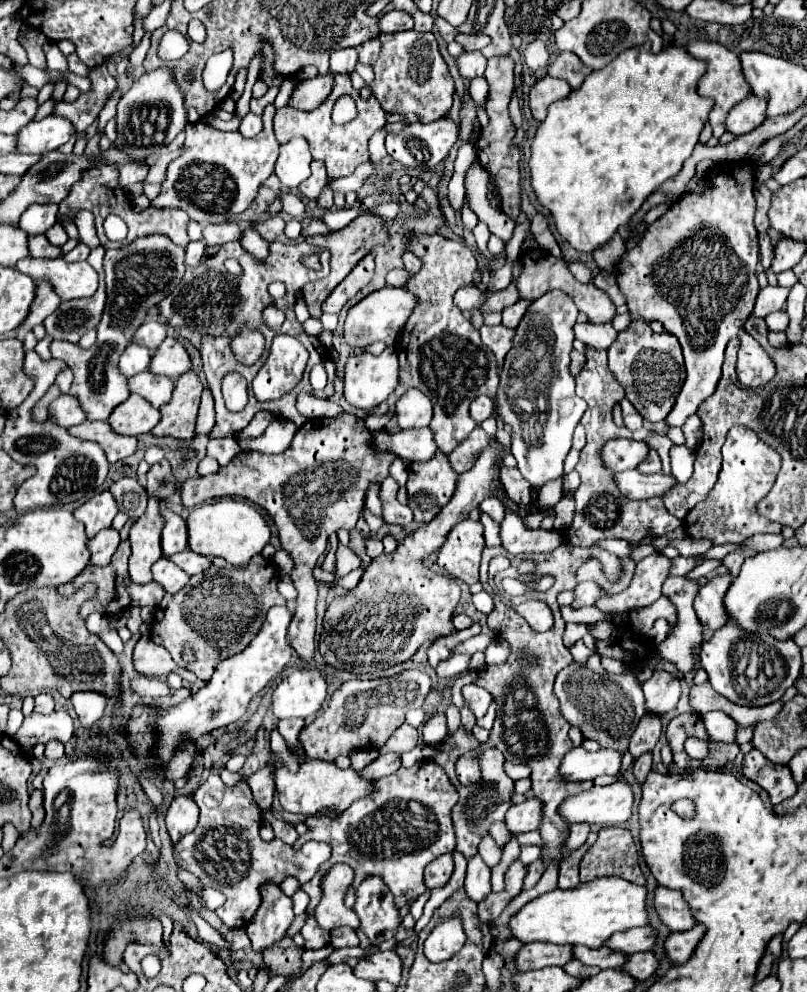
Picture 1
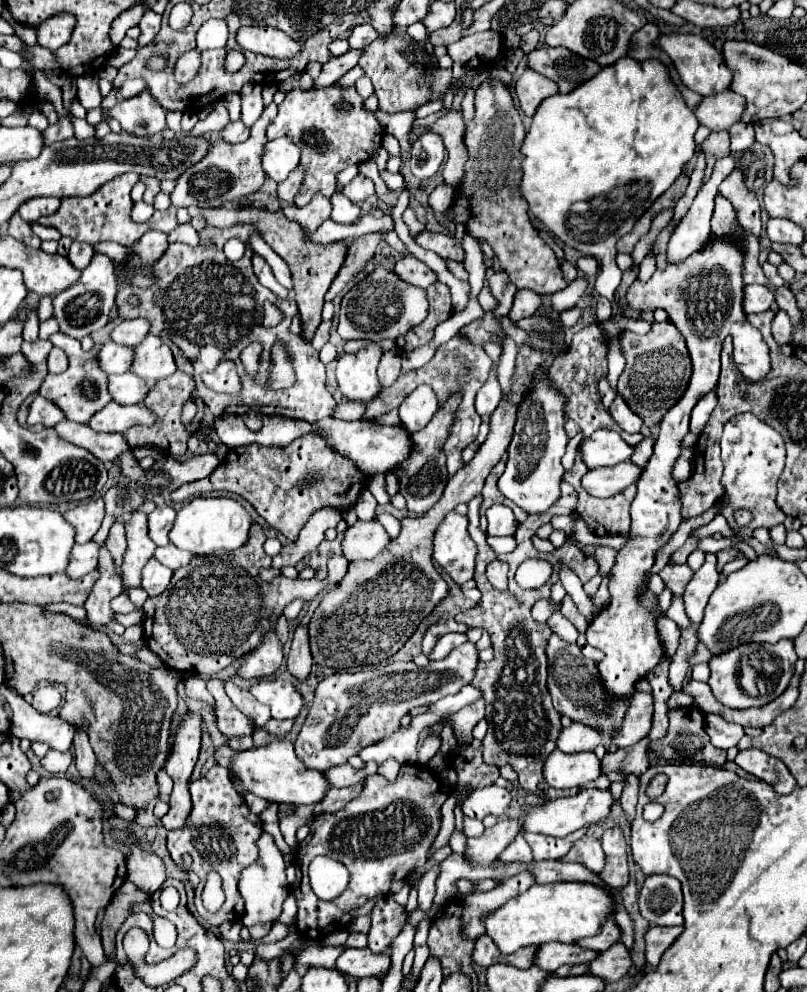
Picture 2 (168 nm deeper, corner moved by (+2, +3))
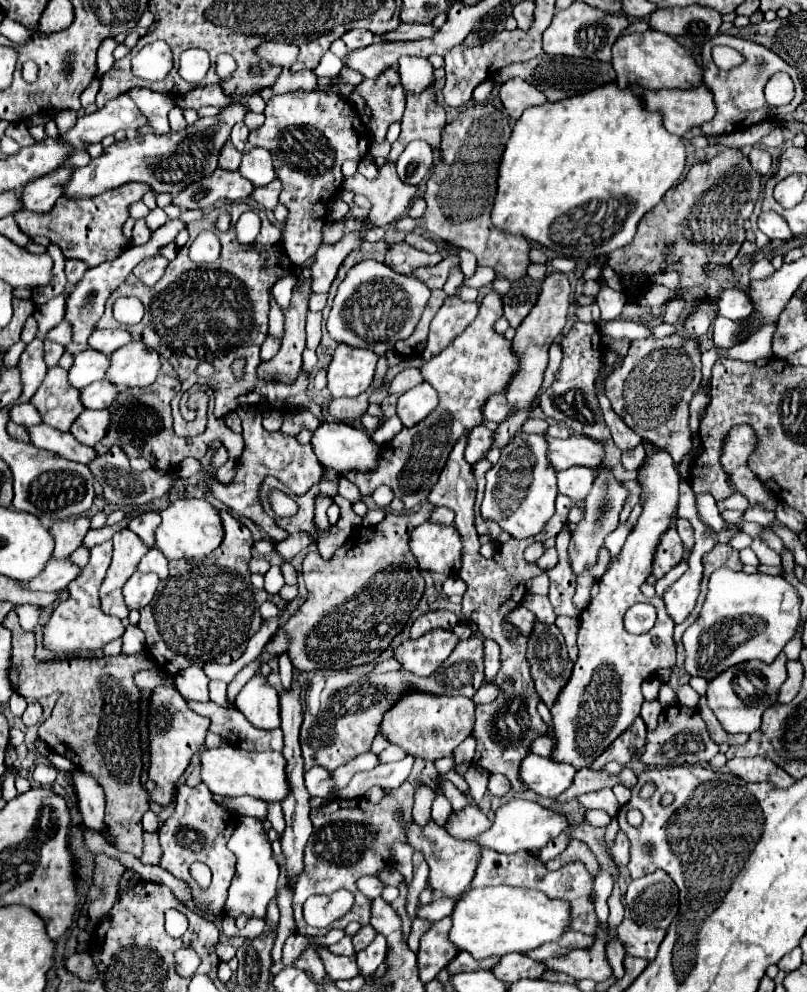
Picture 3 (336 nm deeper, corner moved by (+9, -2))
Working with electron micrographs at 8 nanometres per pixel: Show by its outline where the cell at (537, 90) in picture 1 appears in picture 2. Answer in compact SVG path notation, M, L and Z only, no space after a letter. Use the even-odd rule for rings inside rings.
M527 70L519 80L517 80L517 96L519 96L519 102L521 102L521 108L523 112L531 118L539 104L549 98L549 96L555 96L559 94L557 90L557 84L555 82L549 82L549 78L537 74L535 70Z

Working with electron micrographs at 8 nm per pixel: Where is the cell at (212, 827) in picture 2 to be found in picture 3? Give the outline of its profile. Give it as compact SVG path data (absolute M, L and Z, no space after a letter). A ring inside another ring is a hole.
M200 783L196 787L188 787L188 785L180 785L178 787L178 795L176 795L176 809L174 813L162 823L158 837L160 837L160 845L164 851L164 857L160 861L160 865L170 871L174 877L184 879L192 893L198 889L198 903L200 905L208 905L208 913L212 915L220 915L222 905L226 901L226 893L230 887L230 881L234 877L234 865L236 865L236 855L226 847L232 831L236 827L234 815L230 811L226 811L224 807L216 805L212 801L212 793L210 789ZM194 861L202 861L212 869L212 883L210 887L202 893L200 887L196 885L196 881L190 875L190 863Z

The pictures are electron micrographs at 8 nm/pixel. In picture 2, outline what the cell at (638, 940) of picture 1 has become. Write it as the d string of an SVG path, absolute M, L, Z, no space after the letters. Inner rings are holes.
M607 920L599 936L583 938L583 940L579 940L577 944L583 946L583 948L589 948L589 950L601 952L601 950L607 950L609 946L613 946L613 942L621 942L621 928L617 926L615 920Z

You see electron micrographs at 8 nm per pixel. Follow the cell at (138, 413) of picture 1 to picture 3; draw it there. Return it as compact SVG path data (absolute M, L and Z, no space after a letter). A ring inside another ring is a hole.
M84 409L82 415L78 415L78 419L72 423L70 433L80 443L94 447L106 435L108 425L110 425L110 413L106 409L100 409L100 411Z

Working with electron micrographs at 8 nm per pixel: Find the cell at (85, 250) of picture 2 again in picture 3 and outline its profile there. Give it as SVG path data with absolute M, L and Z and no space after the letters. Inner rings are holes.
M68 259L68 261L66 261L66 269L64 269L68 283L70 285L78 283L78 279L82 279L82 275L84 275L86 269L88 269L86 263L82 263L82 261L78 261L78 259Z

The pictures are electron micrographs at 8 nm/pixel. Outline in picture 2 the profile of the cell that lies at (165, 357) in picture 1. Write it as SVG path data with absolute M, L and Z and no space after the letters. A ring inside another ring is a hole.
M147 334L145 342L135 346L133 352L135 352L135 360L133 360L131 372L141 376L143 380L155 382L177 370L173 352L169 350L167 344L163 344L159 336Z

